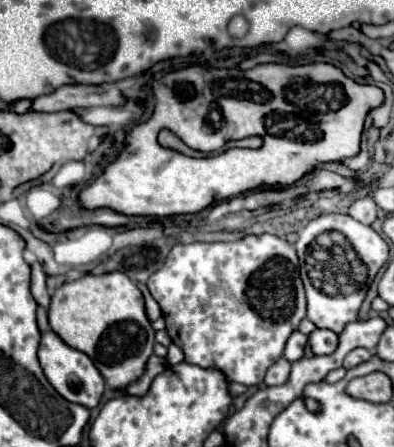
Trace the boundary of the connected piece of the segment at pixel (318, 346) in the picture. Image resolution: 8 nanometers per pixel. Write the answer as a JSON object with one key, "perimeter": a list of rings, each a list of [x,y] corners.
{"perimeter":[[[316,329],[310,335],[310,347],[314,355],[330,355],[338,347],[338,335],[328,329]]]}

